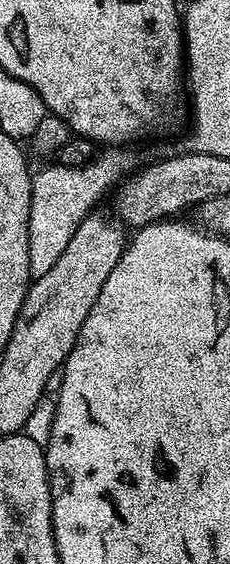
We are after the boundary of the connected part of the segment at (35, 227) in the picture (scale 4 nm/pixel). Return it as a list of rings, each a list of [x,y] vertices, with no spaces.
[[[102,149],[86,164],[64,165],[54,161],[51,167],[33,172],[32,205],[28,209],[28,269],[31,280],[44,277],[44,273],[56,265],[68,241],[72,241],[72,233],[80,229],[80,221],[91,215],[102,194],[123,178],[126,159],[118,151],[121,150]]]

